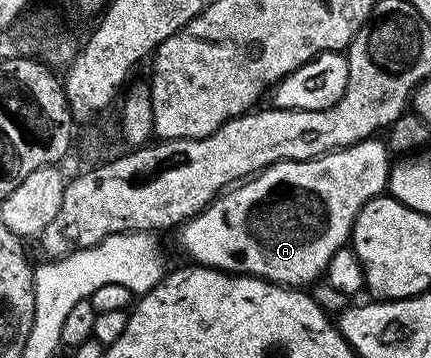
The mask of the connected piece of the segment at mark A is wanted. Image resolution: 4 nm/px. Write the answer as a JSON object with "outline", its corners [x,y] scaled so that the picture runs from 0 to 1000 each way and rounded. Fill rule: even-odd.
{"outline":[[[872,383],[710,453],[629,458],[617,475],[603,475],[587,494],[506,542],[480,584],[420,623],[420,698],[439,718],[432,723],[459,743],[608,777],[643,799],[715,802],[715,788],[733,791],[752,768],[768,715],[812,673],[824,603],[842,570],[877,550],[900,522],[905,466],[907,433],[891,394]]]}

